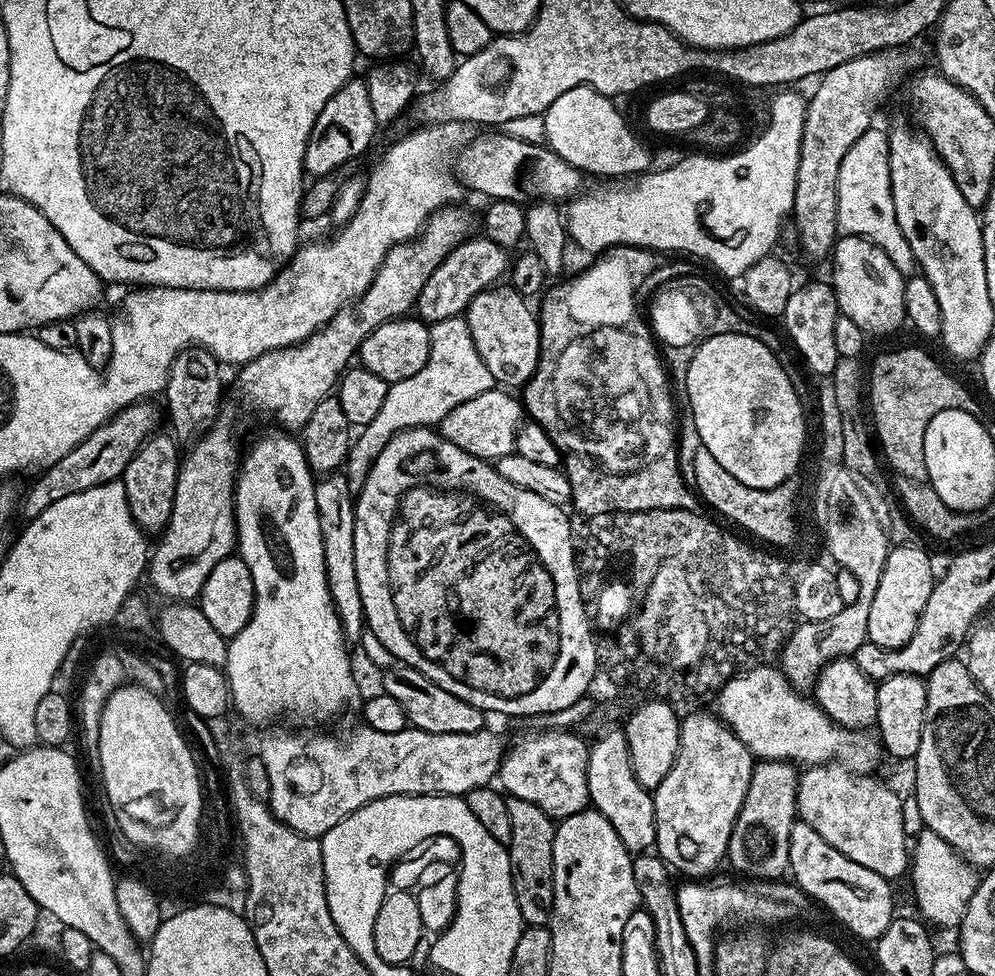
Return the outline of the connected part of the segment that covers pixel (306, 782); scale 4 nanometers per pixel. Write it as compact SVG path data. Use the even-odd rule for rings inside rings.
M367 726L349 740L335 740L316 732L276 732L260 744L259 755L270 758L270 794L267 803L282 823L303 836L326 835L342 818L362 806L387 796L463 796L470 790L487 788L497 779L506 747L496 732L485 730L474 734L430 734L411 726L398 734L382 734Z

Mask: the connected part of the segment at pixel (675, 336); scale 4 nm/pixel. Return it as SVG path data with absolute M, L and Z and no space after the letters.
M680 276L677 280L668 280L653 294L650 327L653 337L664 347L663 359L671 365L670 376L676 382L682 382L686 378L687 363L692 353L699 348L702 342L706 342L718 334L743 334L743 336L749 336L762 342L762 346L769 348L775 356L783 357L785 355L785 341L779 331L777 331L778 333L771 332L766 325L755 324L754 321L747 320L742 313L735 312L724 301L723 294L710 281L703 280L700 276Z

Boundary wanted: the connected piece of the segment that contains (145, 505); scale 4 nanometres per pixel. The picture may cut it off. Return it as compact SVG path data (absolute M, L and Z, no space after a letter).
M160 435L148 437L147 442L136 451L134 458L130 458L122 477L130 514L145 534L159 534L170 522L170 510L174 510L176 479L180 473L182 452L178 450L177 441L171 435Z

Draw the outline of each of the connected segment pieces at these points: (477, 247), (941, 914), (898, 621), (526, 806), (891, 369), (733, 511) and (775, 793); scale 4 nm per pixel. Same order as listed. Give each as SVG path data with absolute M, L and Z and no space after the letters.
M469 238L450 250L450 254L426 278L426 286L422 286L422 294L418 294L415 315L431 326L446 318L454 318L467 313L470 302L478 298L488 288L497 287L500 280L509 275L510 252L500 244L483 238Z
M924 830L915 837L914 847L910 852L911 876L912 892L916 895L917 906L920 907L919 915L929 925L959 929L970 906L970 898L974 898L978 883L977 869L966 863L949 844L942 842L938 834Z
M904 544L901 548L893 547L885 558L881 581L874 591L874 600L870 605L867 643L883 648L901 648L914 634L918 618L932 593L934 572L932 560L924 548L916 544Z
M508 796L507 801L510 810L510 842L506 847L514 898L525 925L542 928L551 921L554 906L554 834L557 821L538 810L534 802L522 802L522 798L513 796Z
M900 348L897 352L892 352L889 356L884 356L880 361L877 362L876 365L872 368L872 418L870 414L870 420L873 424L876 423L876 430L874 426L874 436L878 441L880 439L880 446L878 442L879 451L882 453L884 451L884 456L888 459L888 464L893 468L893 473L896 476L905 476L908 479L914 479L923 481L925 479L926 473L924 471L924 431L926 430L926 426L930 426L930 418L934 418L934 414L938 414L942 410L954 410L955 408L965 407L969 402L968 400L968 392L963 388L962 385L959 384L958 381L955 380L954 377L951 376L950 373L947 372L946 369L943 368L942 365L939 364L938 361L935 360L934 357L931 356L928 352L923 352L920 348Z
M690 410L681 411L678 416L678 459L680 475L683 476L685 484L691 486L695 495L699 499L701 496L713 508L713 510L711 509L713 513L721 512L726 519L733 520L738 527L745 528L750 535L757 536L758 539L765 540L768 544L792 544L795 542L796 492L791 488L793 485L785 482L779 484L777 488L751 488L738 482L738 478L734 478L734 474L730 474L730 470L726 470L726 466L722 466L722 462L718 462L718 458L714 458L710 454L710 450L706 450L706 446L700 440L698 430L694 426L694 414Z
M760 760L752 769L750 786L746 790L746 798L742 802L742 810L738 810L738 818L734 822L734 830L728 843L727 863L732 863L736 872L744 876L753 876L756 882L776 882L780 876L789 871L790 830L797 819L796 787L800 785L797 765L786 760Z

